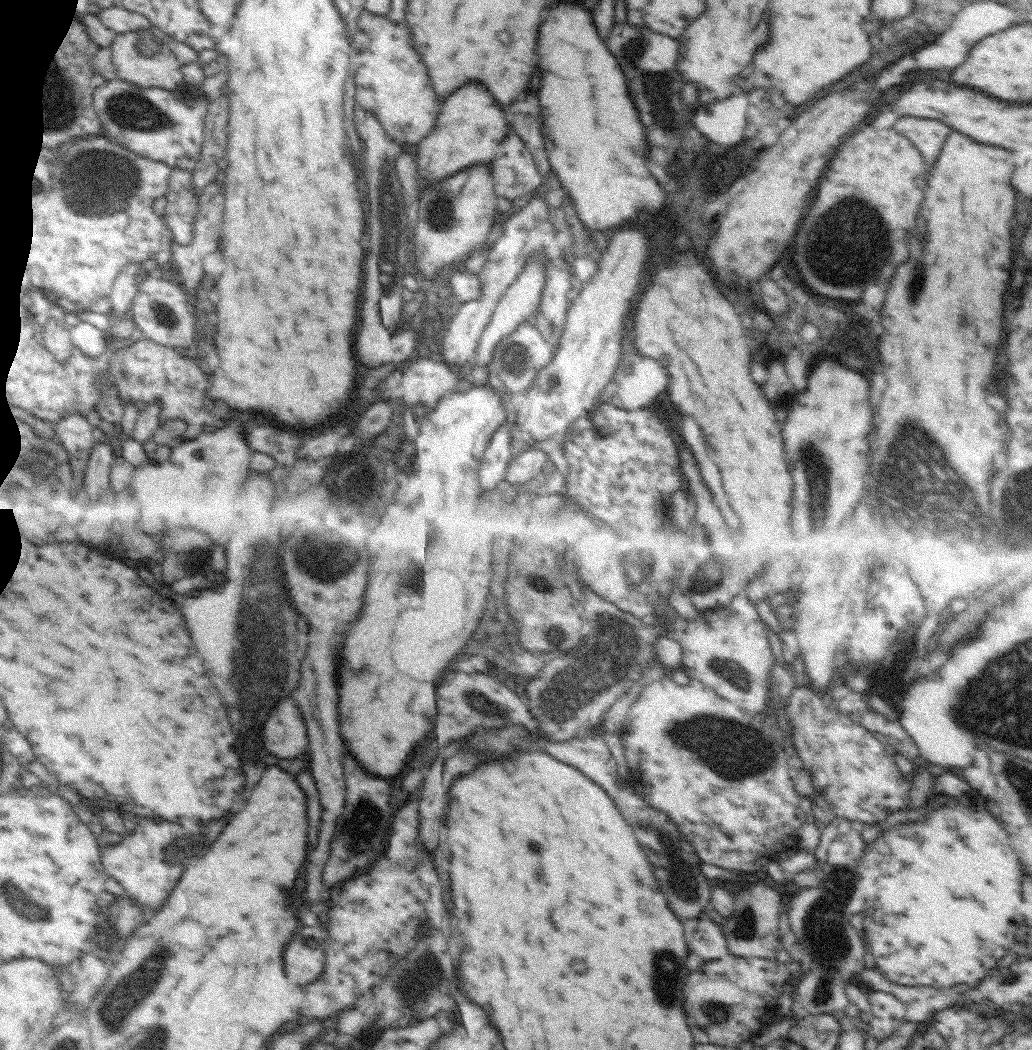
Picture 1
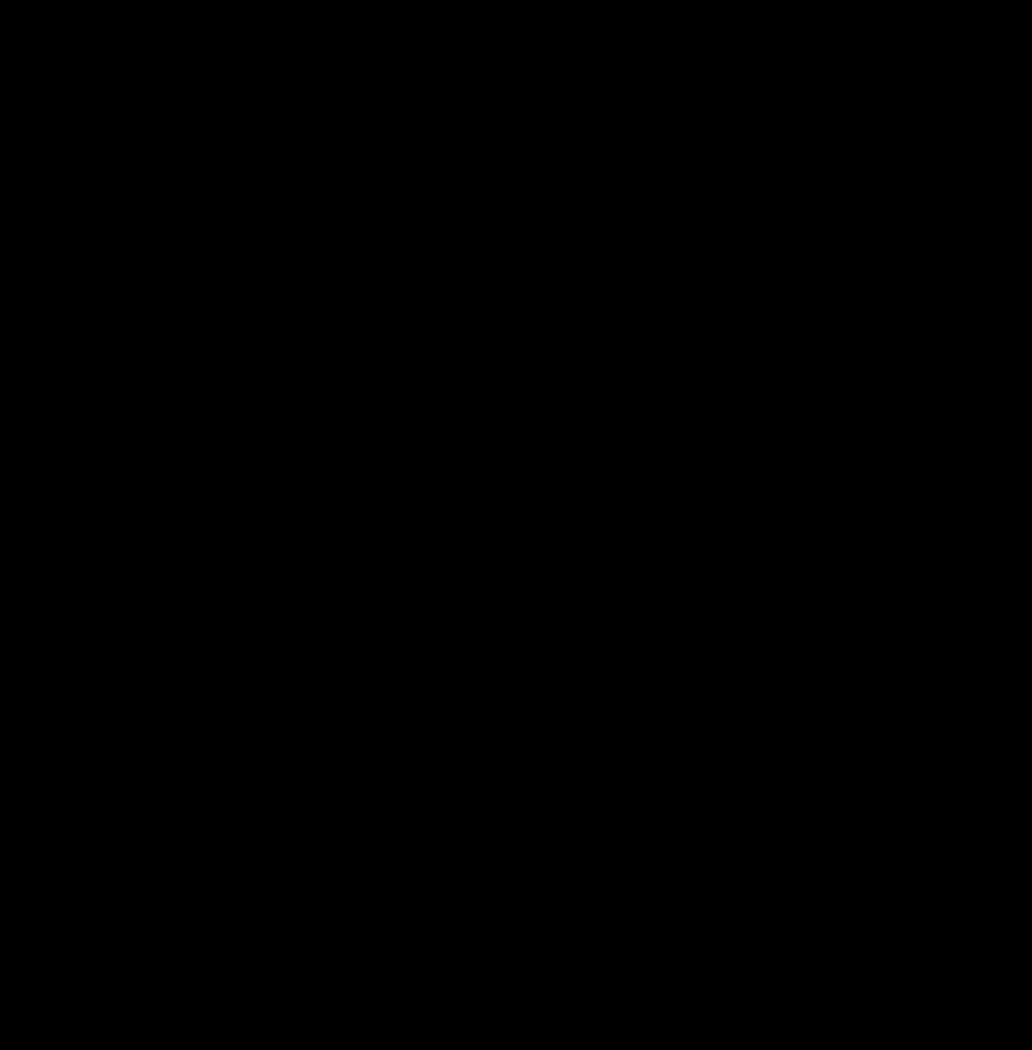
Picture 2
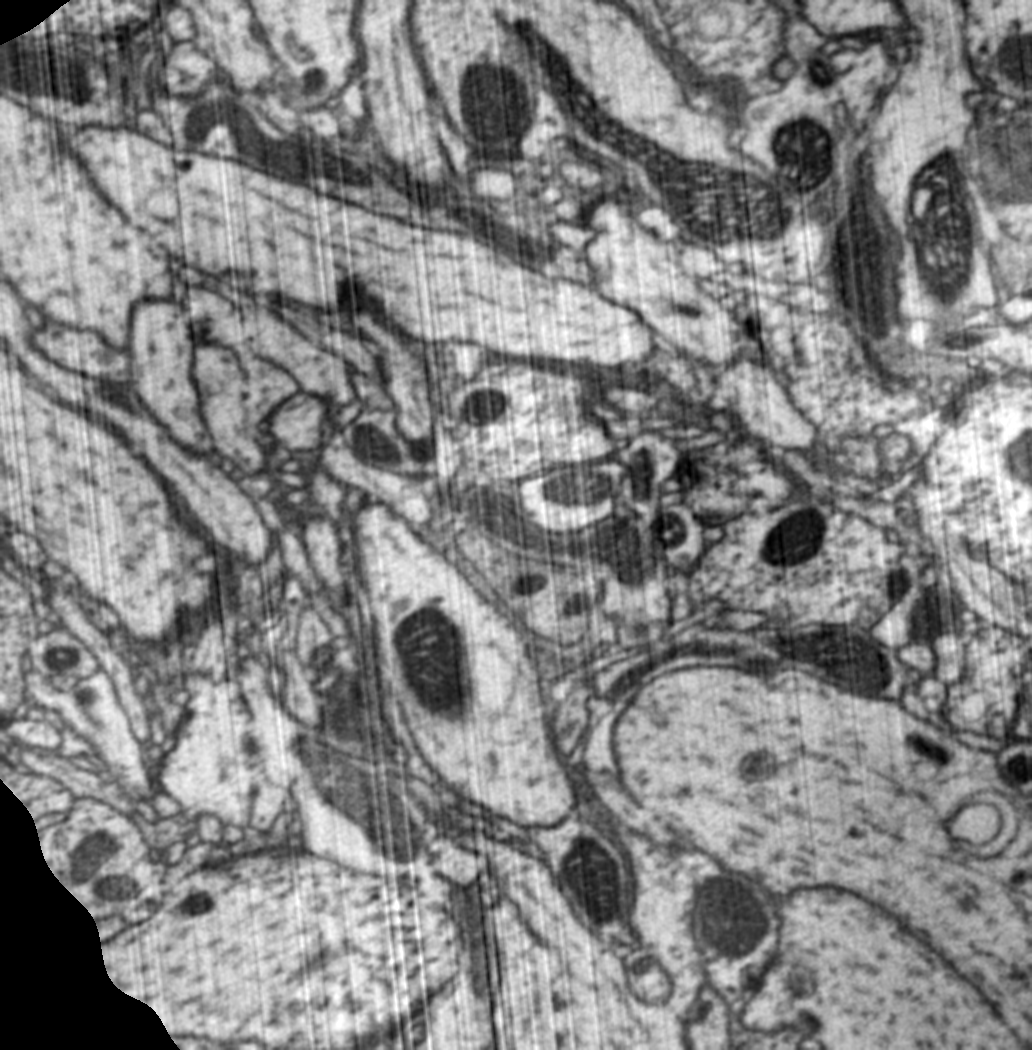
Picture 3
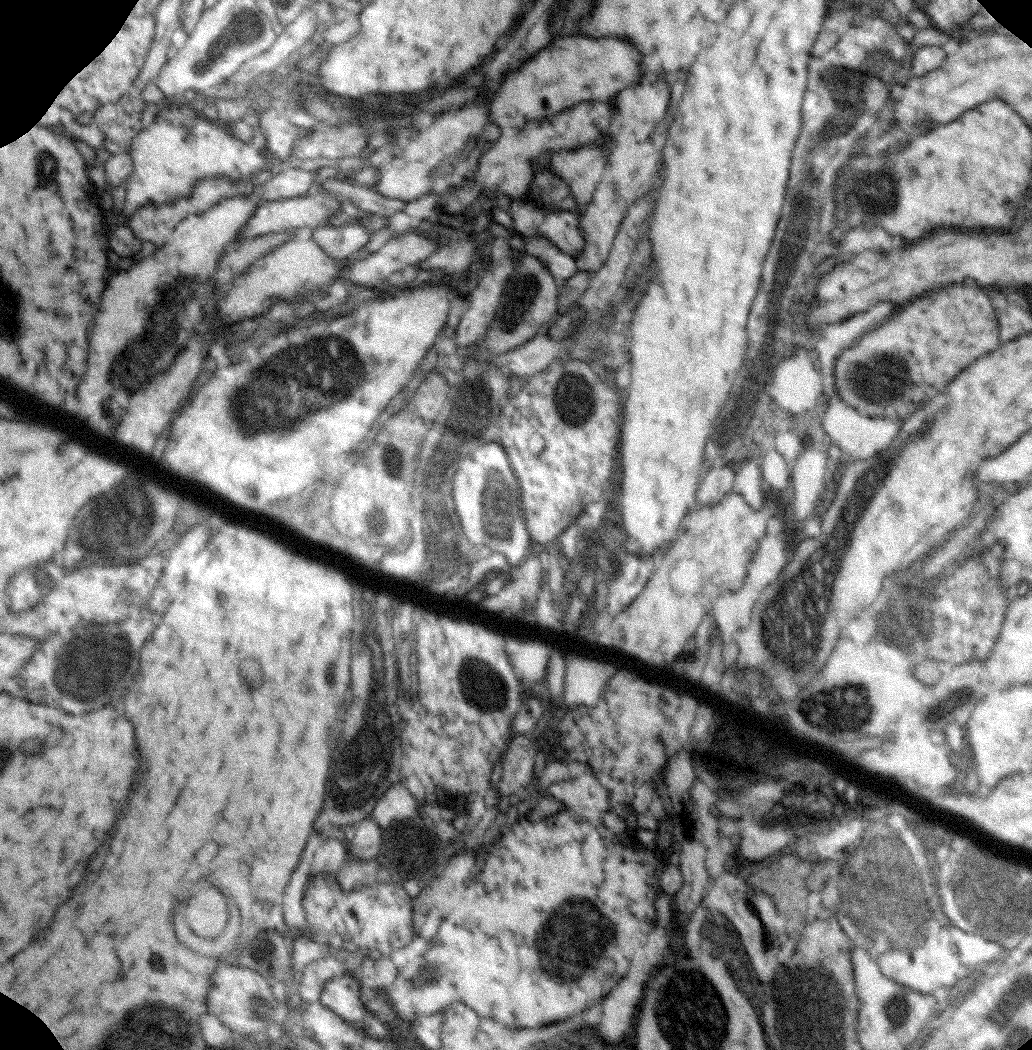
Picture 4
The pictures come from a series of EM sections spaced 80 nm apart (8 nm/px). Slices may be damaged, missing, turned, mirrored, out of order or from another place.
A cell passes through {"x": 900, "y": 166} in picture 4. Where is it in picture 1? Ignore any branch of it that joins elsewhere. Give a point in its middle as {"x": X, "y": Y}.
{"x": 814, "y": 38}

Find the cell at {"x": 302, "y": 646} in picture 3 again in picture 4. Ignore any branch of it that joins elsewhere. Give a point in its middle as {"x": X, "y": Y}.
{"x": 339, "y": 242}

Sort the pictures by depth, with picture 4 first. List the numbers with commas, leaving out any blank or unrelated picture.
4, 3, 1

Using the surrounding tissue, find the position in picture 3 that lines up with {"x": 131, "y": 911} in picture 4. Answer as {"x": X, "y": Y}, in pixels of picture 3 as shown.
{"x": 962, "y": 900}

